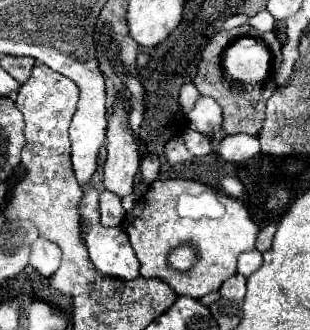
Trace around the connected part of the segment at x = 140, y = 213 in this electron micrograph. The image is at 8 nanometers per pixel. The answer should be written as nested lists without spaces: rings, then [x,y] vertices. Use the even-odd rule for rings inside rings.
[[[181,178],[155,180],[121,226],[141,262],[141,276],[167,280],[179,296],[191,298],[219,290],[221,284],[237,272],[237,256],[255,248],[259,232],[251,212],[239,198],[231,198],[207,184]],[[179,246],[189,246],[195,252],[195,264],[187,272],[173,270],[169,264],[169,254]]]

